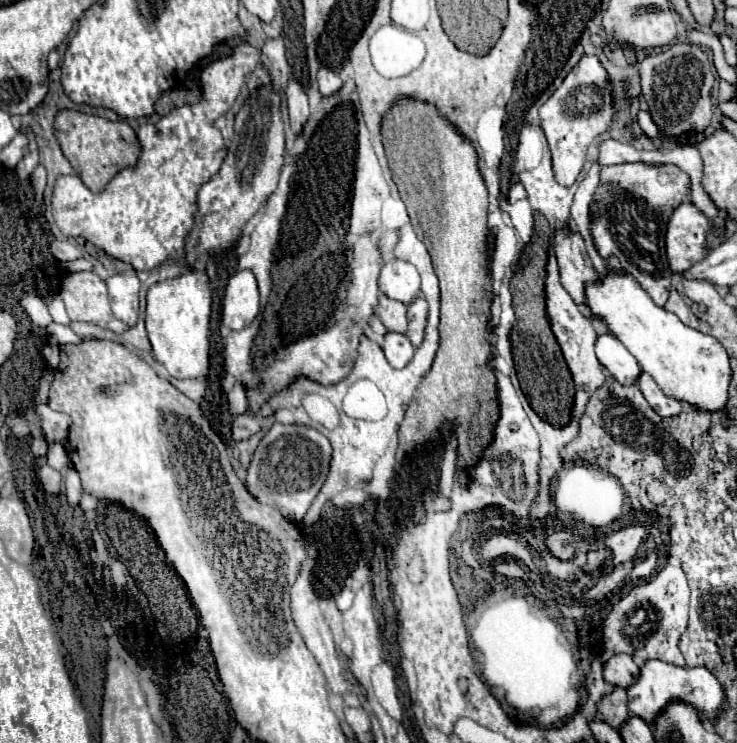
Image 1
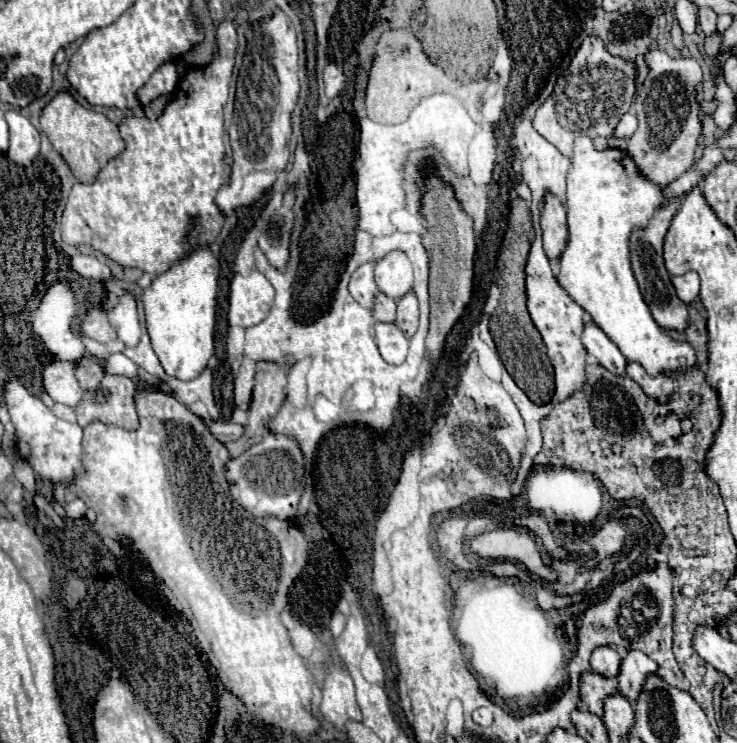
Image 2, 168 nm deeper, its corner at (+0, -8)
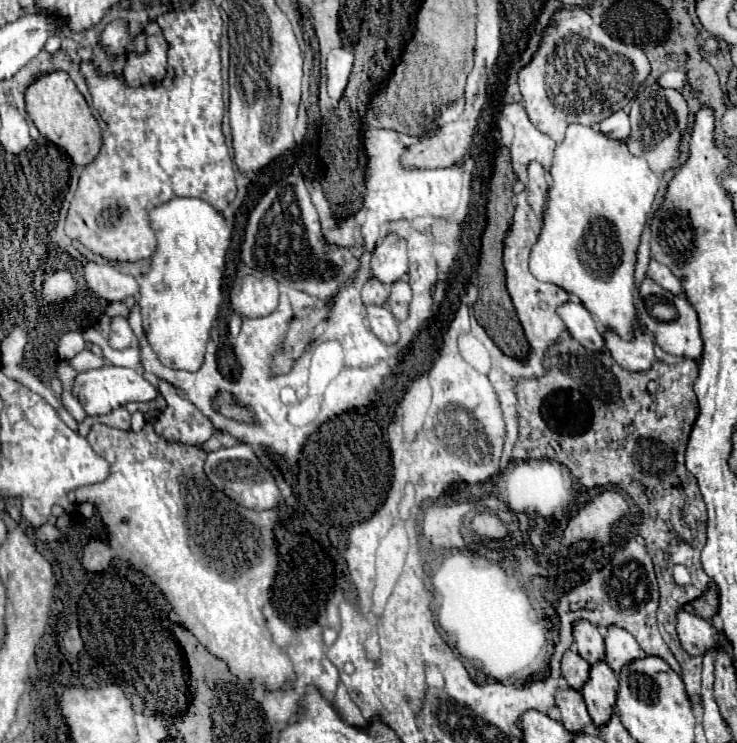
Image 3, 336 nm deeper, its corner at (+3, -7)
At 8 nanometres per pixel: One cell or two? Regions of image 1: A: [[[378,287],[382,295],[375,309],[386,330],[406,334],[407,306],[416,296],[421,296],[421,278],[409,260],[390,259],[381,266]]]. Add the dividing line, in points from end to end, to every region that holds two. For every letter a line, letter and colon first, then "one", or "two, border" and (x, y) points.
A: two, border (382, 294), (399, 300), (406, 306)

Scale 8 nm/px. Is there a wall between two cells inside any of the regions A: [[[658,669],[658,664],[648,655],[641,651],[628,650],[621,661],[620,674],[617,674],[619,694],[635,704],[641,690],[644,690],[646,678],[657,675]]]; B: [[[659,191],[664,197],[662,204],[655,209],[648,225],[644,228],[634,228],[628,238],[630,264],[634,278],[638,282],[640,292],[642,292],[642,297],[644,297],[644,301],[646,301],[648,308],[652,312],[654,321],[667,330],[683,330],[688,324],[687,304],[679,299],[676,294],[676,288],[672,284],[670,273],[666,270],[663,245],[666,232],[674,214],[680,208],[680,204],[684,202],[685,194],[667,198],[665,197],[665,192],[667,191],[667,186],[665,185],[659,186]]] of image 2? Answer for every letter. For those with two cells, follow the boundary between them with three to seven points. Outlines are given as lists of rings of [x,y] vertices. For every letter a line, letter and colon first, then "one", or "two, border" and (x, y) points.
A: one
B: one

